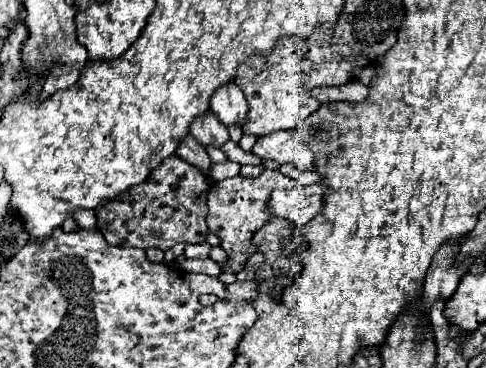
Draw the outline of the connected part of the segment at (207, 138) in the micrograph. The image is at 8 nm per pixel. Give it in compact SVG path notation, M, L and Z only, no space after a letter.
M206 114L204 118L192 122L192 136L204 146L216 146L216 148L222 148L230 140L228 130L220 126L220 122L216 122L214 114Z

